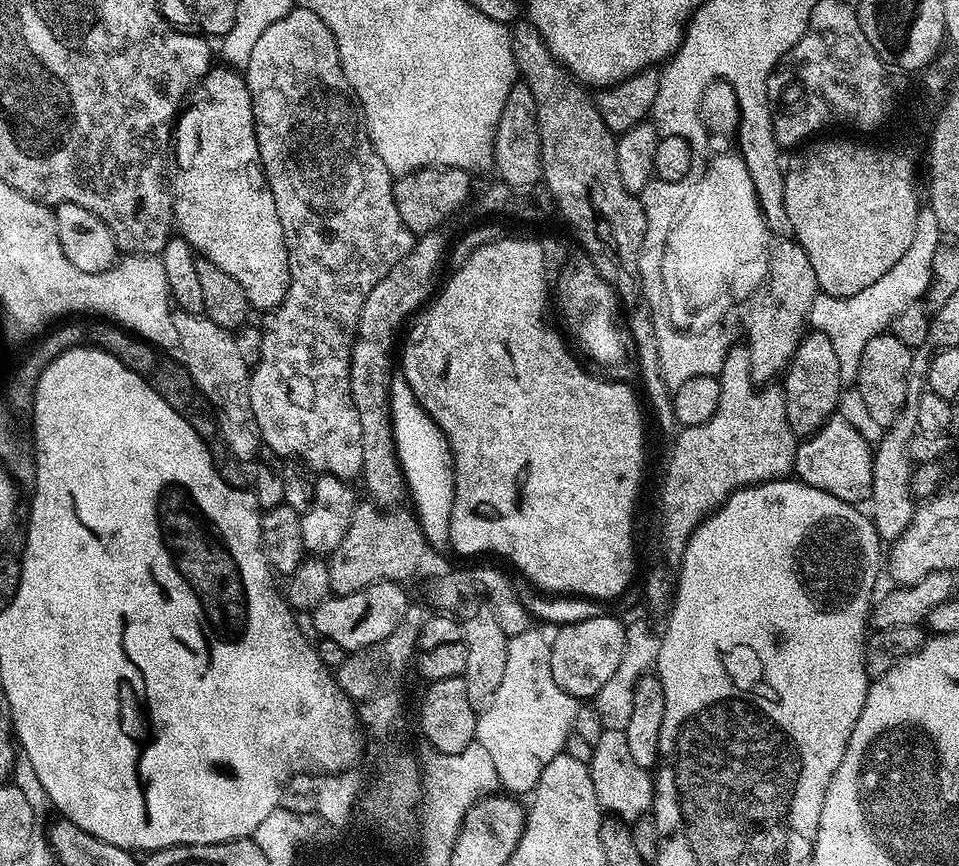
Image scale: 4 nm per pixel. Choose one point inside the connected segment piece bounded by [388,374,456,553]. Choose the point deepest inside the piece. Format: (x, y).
(422, 449)

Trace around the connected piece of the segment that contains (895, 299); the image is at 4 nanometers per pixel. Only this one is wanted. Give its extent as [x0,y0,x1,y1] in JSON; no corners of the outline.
[809,204,942,385]

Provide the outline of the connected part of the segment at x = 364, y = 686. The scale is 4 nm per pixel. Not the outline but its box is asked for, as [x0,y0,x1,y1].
[334,603,430,699]

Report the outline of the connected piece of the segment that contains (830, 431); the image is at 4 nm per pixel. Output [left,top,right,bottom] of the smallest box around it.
[794,414,873,505]

